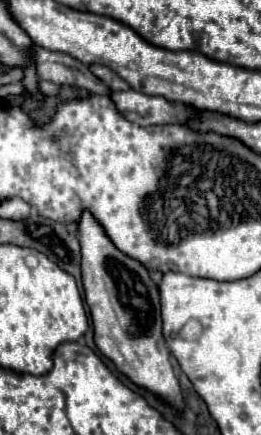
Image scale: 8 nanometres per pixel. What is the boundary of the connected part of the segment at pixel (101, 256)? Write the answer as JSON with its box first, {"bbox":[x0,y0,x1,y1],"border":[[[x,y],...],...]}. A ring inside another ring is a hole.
{"bbox":[78,213,182,407],"border":[[[84,213],[78,223],[80,245],[82,245],[82,281],[84,297],[90,307],[94,323],[94,341],[98,349],[114,361],[114,365],[140,387],[146,387],[182,407],[182,395],[178,377],[174,375],[170,349],[162,335],[160,317],[160,295],[156,283],[150,279],[148,269],[124,255],[106,237],[102,225],[94,221],[92,213]]]}

